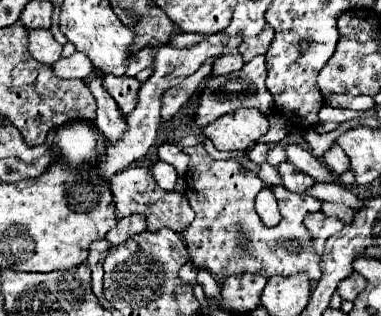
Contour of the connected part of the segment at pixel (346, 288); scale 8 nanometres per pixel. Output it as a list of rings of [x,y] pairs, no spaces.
[[[353,272],[353,276],[349,276],[349,278],[345,278],[343,282],[339,282],[339,286],[337,286],[337,292],[339,292],[339,296],[343,298],[343,300],[355,300],[357,298],[357,294],[365,288],[365,278],[363,276],[359,276],[357,272]]]

